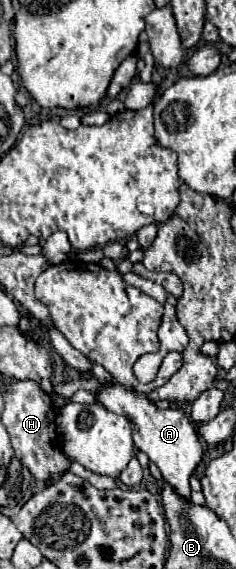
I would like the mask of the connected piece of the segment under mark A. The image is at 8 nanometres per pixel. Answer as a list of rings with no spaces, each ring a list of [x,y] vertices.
[[[119,383],[105,385],[103,391],[99,393],[99,401],[109,411],[129,419],[129,423],[133,427],[133,441],[135,441],[137,449],[143,451],[161,469],[165,483],[169,483],[181,499],[189,501],[189,497],[191,497],[189,477],[195,471],[195,467],[199,465],[199,461],[203,457],[203,449],[201,449],[201,441],[197,437],[197,429],[185,417],[185,413],[179,407],[159,411],[155,407],[155,403],[149,401],[145,395],[139,397],[139,395],[135,395],[135,391],[125,389]]]

